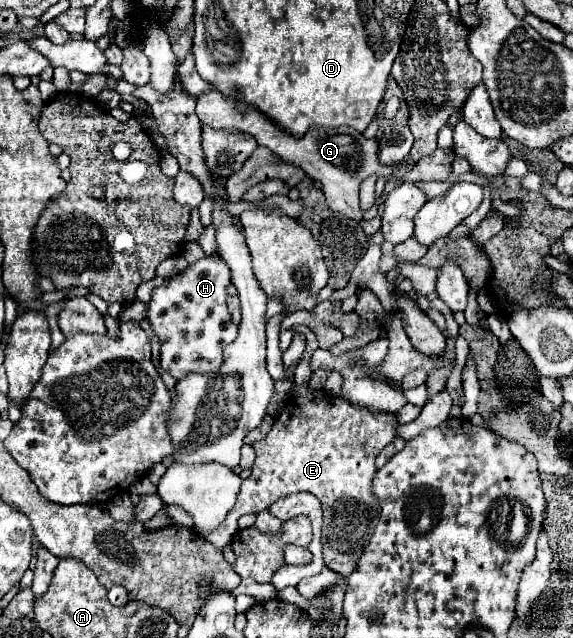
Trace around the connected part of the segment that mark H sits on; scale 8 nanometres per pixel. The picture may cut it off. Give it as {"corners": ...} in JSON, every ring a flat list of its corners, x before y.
{"corners":[[215,252,173,274,167,284,153,290,147,320,161,344,161,368,175,380,193,372,219,370,223,364,225,346,237,338,237,324,233,324,227,308,229,286,231,270]]}

